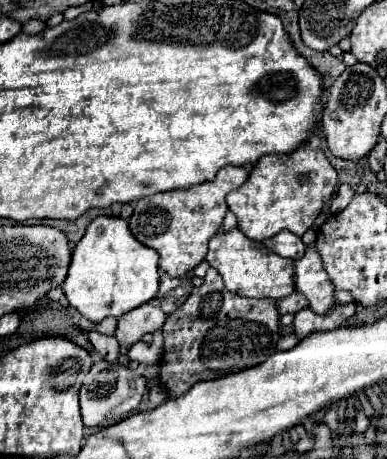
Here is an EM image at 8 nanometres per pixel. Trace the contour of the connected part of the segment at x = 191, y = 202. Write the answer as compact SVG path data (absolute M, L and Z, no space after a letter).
M225 166L211 182L197 184L187 190L171 190L141 198L135 206L133 216L129 218L129 228L141 244L159 252L159 266L169 276L183 276L205 260L207 242L219 232L227 214L225 196L231 190L239 188L247 180L247 176L249 172L243 166Z

